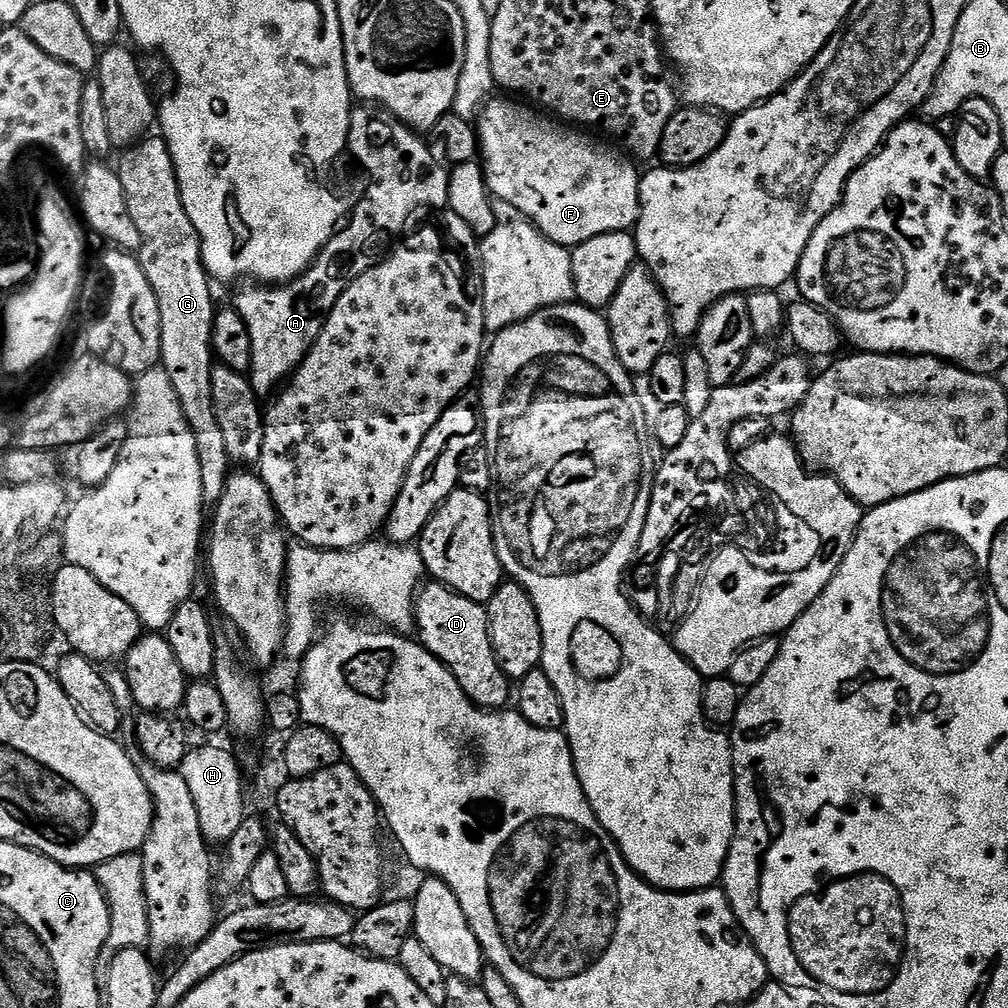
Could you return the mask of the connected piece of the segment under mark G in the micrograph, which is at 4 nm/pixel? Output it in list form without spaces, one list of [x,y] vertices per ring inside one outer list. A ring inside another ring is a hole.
[[[162,138],[148,139],[141,139],[121,155],[125,156],[120,160],[118,173],[130,217],[141,235],[138,259],[150,290],[154,290],[154,298],[158,298],[158,314],[162,318],[160,364],[170,374],[178,402],[182,402],[182,414],[186,414],[186,422],[194,434],[194,446],[198,446],[204,503],[214,506],[222,498],[230,475],[226,441],[218,427],[218,414],[214,414],[214,393],[210,387],[214,363],[212,323],[218,308],[212,305],[213,285],[204,268],[200,235],[194,230],[194,222],[190,222],[190,214],[186,214],[186,206],[182,206],[168,144]]]

